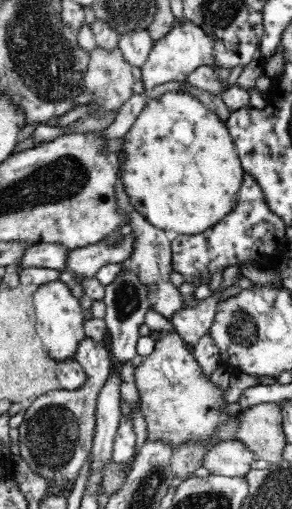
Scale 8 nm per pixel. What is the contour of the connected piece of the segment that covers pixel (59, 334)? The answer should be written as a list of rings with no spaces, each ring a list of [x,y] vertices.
[[[60,279],[47,281],[36,287],[32,301],[36,314],[36,329],[41,337],[41,345],[49,353],[49,357],[55,361],[55,364],[67,359],[75,359],[78,342],[86,336],[83,328],[85,316],[69,285]]]

